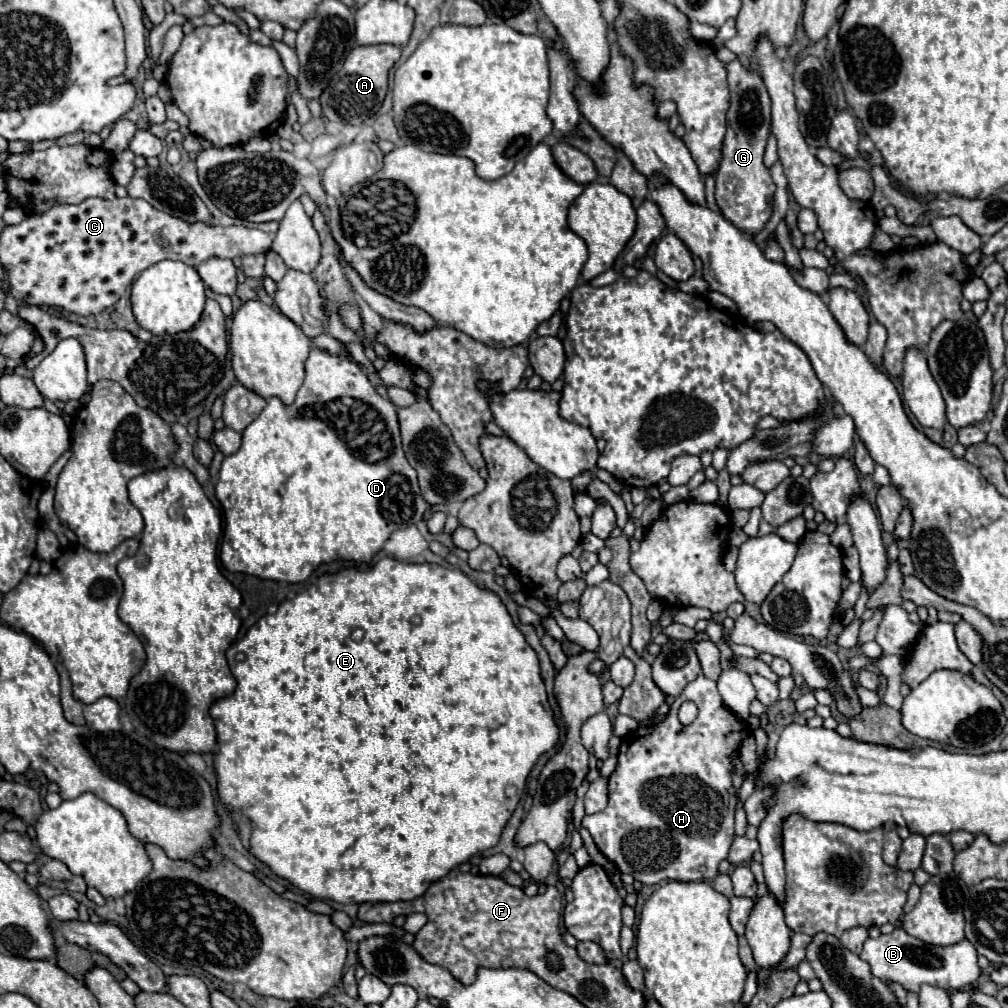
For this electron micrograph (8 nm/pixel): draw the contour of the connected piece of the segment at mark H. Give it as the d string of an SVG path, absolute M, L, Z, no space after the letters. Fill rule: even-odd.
M700 674L682 690L680 696L674 698L670 712L662 722L638 726L622 738L618 766L608 782L608 806L602 812L586 814L582 826L592 834L598 850L614 862L620 872L630 874L642 884L658 884L662 880L714 880L718 876L718 864L728 858L730 844L736 836L734 810L738 800L732 786L732 758L750 734L752 728L746 726L744 720L724 704L724 700L720 700L716 682ZM686 700L692 700L698 706L698 716L690 726L682 726L676 716L680 704Z

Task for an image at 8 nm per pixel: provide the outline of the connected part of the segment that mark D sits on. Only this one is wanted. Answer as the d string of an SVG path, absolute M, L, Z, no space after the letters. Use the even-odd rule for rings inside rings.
M316 346L312 348L306 360L306 378L304 378L302 388L298 390L294 404L284 406L280 398L270 398L266 408L260 412L260 416L242 432L240 450L224 458L220 474L218 474L216 498L224 510L224 534L222 534L222 546L220 546L220 562L224 564L224 568L230 572L244 572L244 574L252 574L264 580L286 580L292 584L308 580L308 576L320 564L330 564L334 560L368 564L374 558L374 554L382 550L384 542L390 538L394 530L418 524L422 520L424 510L428 508L428 504L424 502L420 494L416 470L408 464L404 450L402 450L396 406L390 400L384 400L382 396L376 394L376 388L370 384L368 376L356 362L352 362L348 356L334 356Z

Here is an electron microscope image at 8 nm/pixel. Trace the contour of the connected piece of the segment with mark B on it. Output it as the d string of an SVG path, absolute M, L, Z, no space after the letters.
M896 928L892 934L880 934L880 938L868 938L864 942L860 958L870 964L872 976L880 978L884 984L898 982L904 986L904 990L914 994L918 994L922 984L930 984L944 990L964 988L974 984L980 976L980 968L976 964L976 948L966 938L952 946L932 946L906 934L902 928Z

